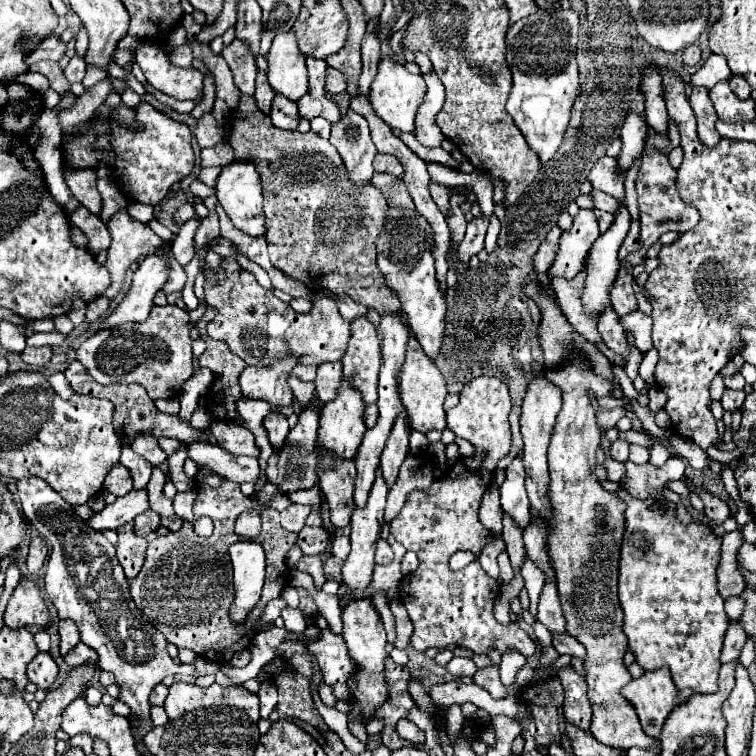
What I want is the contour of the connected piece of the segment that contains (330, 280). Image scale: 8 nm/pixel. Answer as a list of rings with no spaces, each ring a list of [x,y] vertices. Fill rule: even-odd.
[[[243,95],[237,111],[233,111],[231,133],[227,141],[235,149],[235,159],[249,159],[255,163],[261,185],[263,185],[263,213],[265,213],[265,241],[269,245],[271,265],[283,271],[285,275],[299,279],[313,293],[333,293],[333,295],[349,295],[353,301],[375,307],[381,313],[397,311],[397,295],[385,287],[385,279],[381,271],[377,271],[373,237],[381,233],[387,201],[383,193],[373,185],[355,185],[347,177],[347,167],[343,165],[337,149],[321,139],[317,133],[299,133],[299,131],[277,131],[271,125],[267,115],[261,115],[253,97]]]

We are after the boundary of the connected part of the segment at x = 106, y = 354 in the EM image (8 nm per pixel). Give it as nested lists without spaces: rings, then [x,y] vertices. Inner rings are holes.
[[[177,305],[157,307],[143,323],[123,323],[113,331],[97,331],[77,349],[77,361],[89,371],[89,375],[101,383],[137,383],[145,387],[151,399],[177,397],[183,383],[193,375],[191,363],[191,339],[189,339],[189,313]]]

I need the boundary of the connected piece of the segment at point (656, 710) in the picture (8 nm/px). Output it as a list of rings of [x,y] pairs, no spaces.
[[[667,667],[647,671],[643,677],[633,679],[621,689],[621,695],[633,703],[643,731],[653,739],[659,739],[665,719],[681,705],[679,689],[675,687]]]

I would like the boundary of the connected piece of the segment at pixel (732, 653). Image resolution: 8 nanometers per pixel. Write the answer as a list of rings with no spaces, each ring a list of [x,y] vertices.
[[[741,623],[729,625],[727,635],[725,635],[725,643],[723,643],[723,651],[721,651],[721,663],[737,661],[745,641],[747,641],[747,635],[745,635],[745,631],[741,631]]]

